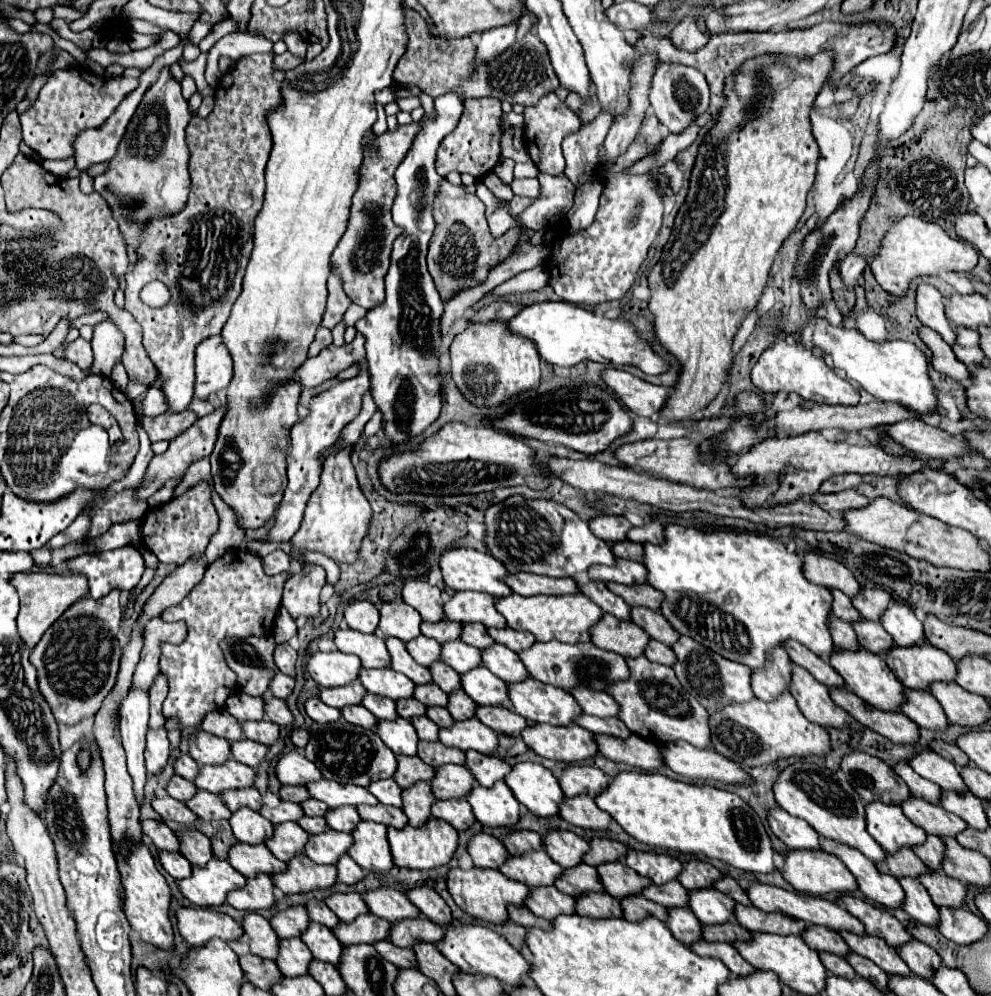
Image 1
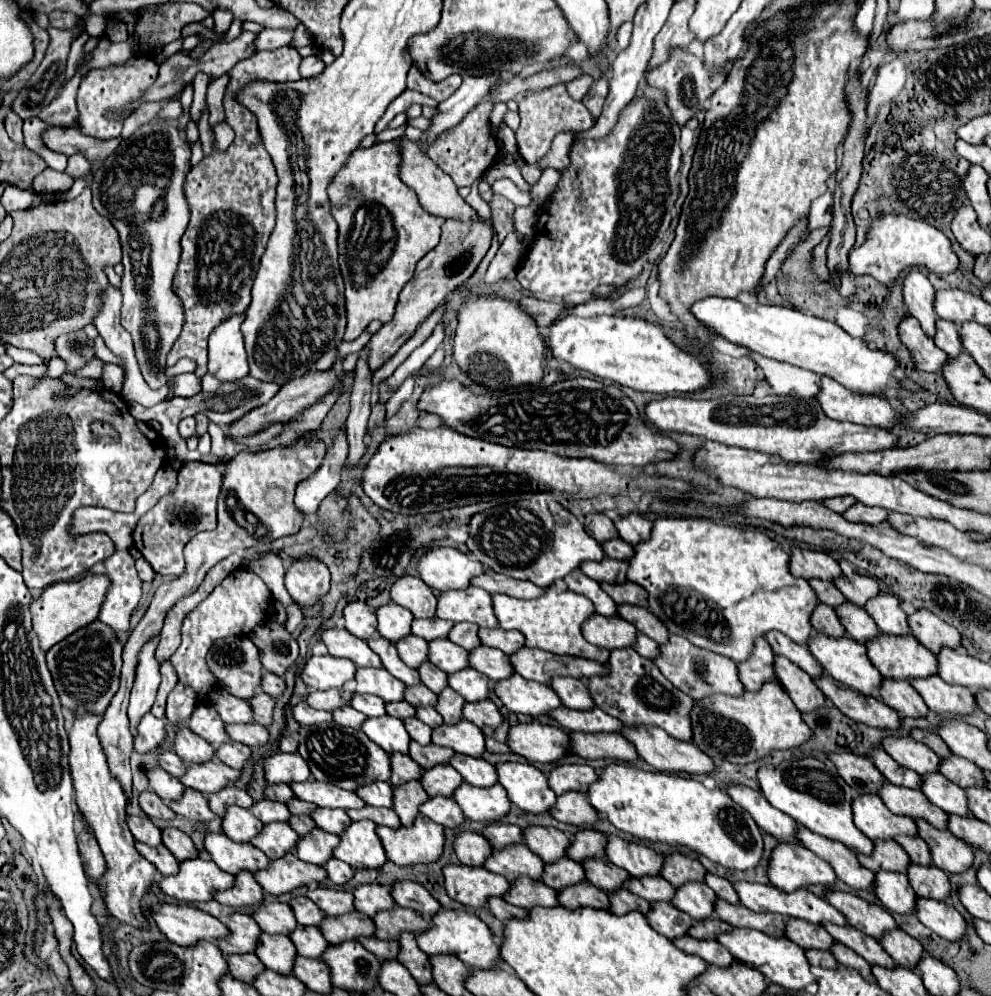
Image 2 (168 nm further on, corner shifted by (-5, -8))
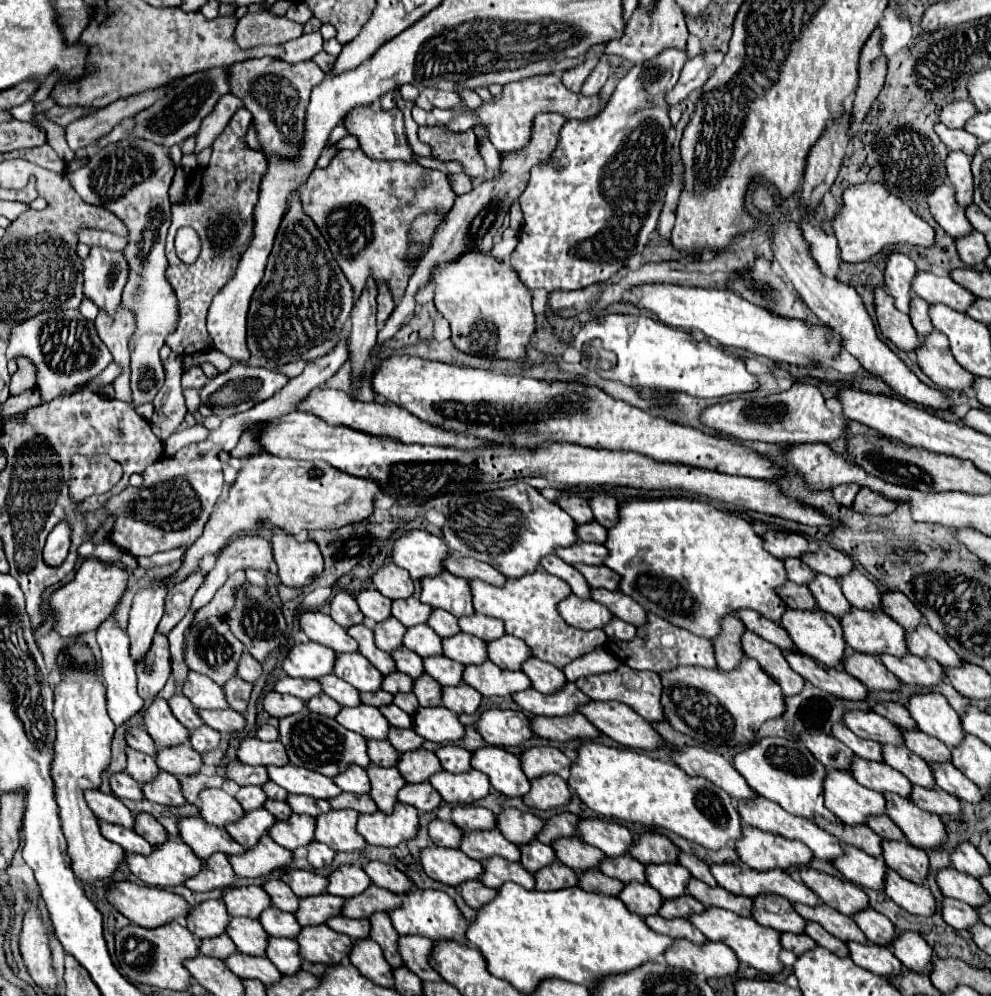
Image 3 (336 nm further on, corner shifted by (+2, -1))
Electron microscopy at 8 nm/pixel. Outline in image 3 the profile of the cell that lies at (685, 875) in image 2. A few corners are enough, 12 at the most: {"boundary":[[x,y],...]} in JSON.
{"boundary":[[643,832],[629,846],[641,864],[677,862],[679,848],[663,834]]}

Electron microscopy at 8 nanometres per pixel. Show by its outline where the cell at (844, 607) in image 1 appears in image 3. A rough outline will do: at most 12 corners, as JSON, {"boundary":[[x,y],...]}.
{"boundary":[[787,558],[787,578],[795,584],[807,584],[815,572],[799,558]]}

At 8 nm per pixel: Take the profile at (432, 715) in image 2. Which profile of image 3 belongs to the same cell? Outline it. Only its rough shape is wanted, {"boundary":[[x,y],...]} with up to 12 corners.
{"boundary":[[413,692],[395,694],[393,704],[413,714],[419,702]]}

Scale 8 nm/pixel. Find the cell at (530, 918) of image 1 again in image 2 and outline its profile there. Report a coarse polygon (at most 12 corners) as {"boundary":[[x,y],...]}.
{"boundary":[[500,897],[488,901],[498,919],[526,919],[526,909],[514,907]]}

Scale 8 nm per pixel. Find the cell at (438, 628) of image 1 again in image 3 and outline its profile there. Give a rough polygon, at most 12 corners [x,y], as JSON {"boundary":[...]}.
{"boundary":[[417,598],[393,600],[391,614],[403,626],[425,624],[431,606]]}

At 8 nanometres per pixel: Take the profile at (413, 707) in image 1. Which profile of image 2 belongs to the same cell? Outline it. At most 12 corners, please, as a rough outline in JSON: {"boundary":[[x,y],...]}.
{"boundary":[[406,701],[386,703],[386,713],[398,719],[416,715]]}

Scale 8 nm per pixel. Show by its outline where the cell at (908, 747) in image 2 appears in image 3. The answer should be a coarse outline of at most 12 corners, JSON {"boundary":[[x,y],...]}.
{"boundary":[[845,712],[843,724],[879,744],[903,744],[901,730],[875,712]]}

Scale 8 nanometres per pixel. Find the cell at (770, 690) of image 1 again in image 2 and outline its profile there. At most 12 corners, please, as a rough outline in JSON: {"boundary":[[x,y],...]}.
{"boundary":[[764,637],[752,657],[738,665],[746,691],[776,679],[774,653]]}

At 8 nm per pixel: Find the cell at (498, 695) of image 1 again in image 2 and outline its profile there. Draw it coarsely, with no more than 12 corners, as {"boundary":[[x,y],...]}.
{"boundary":[[472,667],[448,675],[468,703],[490,697],[490,681]]}

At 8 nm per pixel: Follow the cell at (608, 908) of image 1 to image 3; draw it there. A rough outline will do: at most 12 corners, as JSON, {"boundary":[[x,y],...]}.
{"boundary":[[561,862],[537,870],[535,890],[577,886],[577,874]]}

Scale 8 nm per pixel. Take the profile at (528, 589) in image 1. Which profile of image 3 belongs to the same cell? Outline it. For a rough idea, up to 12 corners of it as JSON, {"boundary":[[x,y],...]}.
{"boundary":[[449,556],[445,570],[501,586],[507,578],[475,558]]}

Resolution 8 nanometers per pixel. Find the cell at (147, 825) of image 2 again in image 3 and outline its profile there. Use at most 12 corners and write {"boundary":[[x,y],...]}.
{"boundary":[[85,790],[99,820],[133,828],[133,814],[117,796]]}

